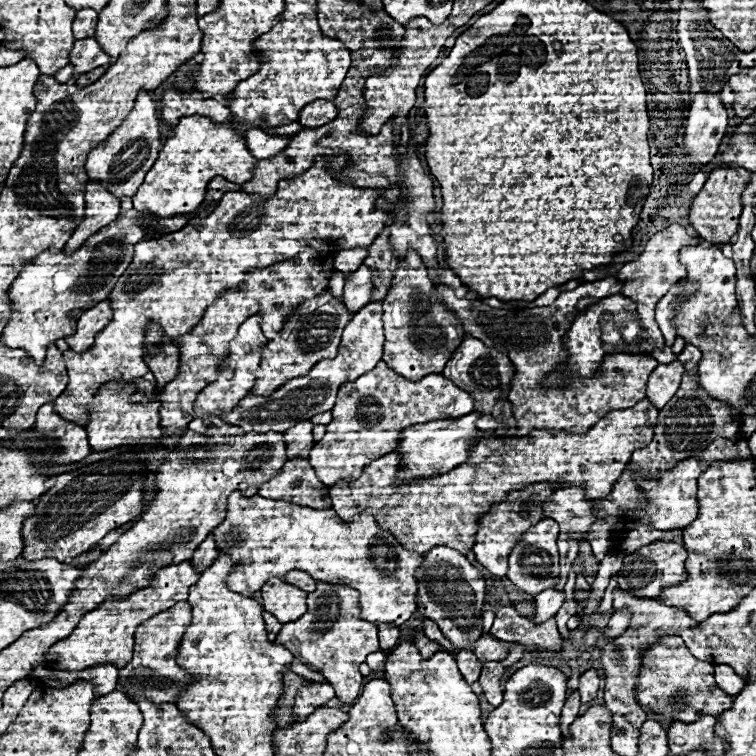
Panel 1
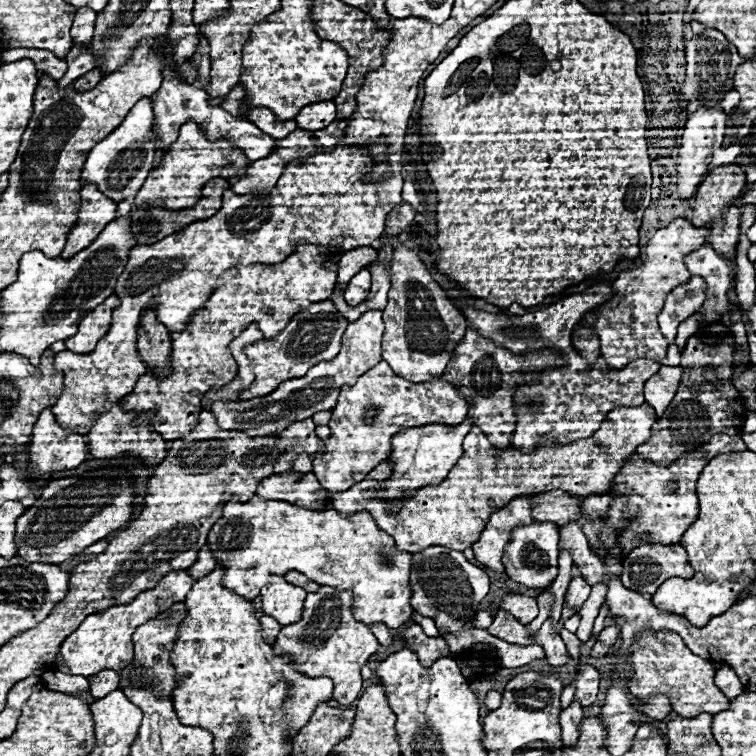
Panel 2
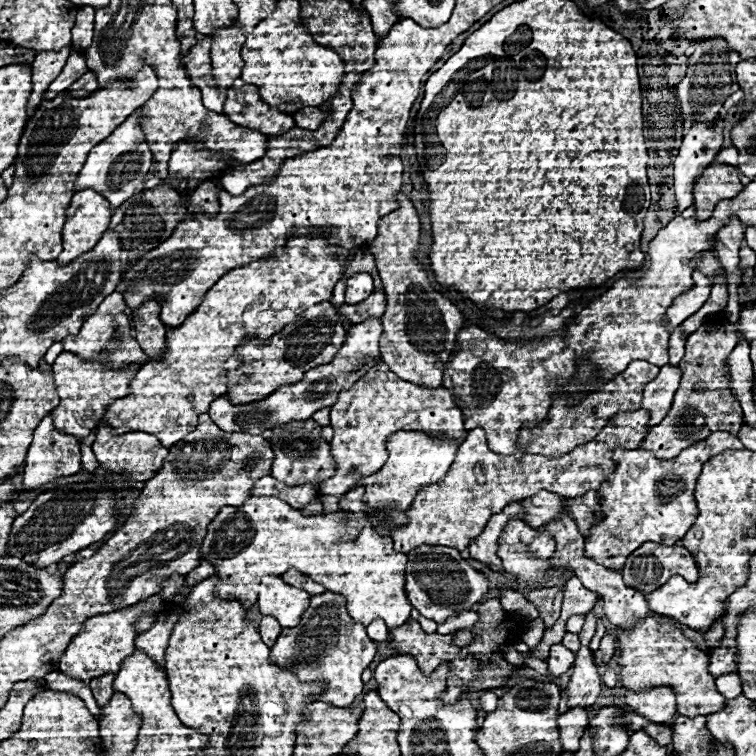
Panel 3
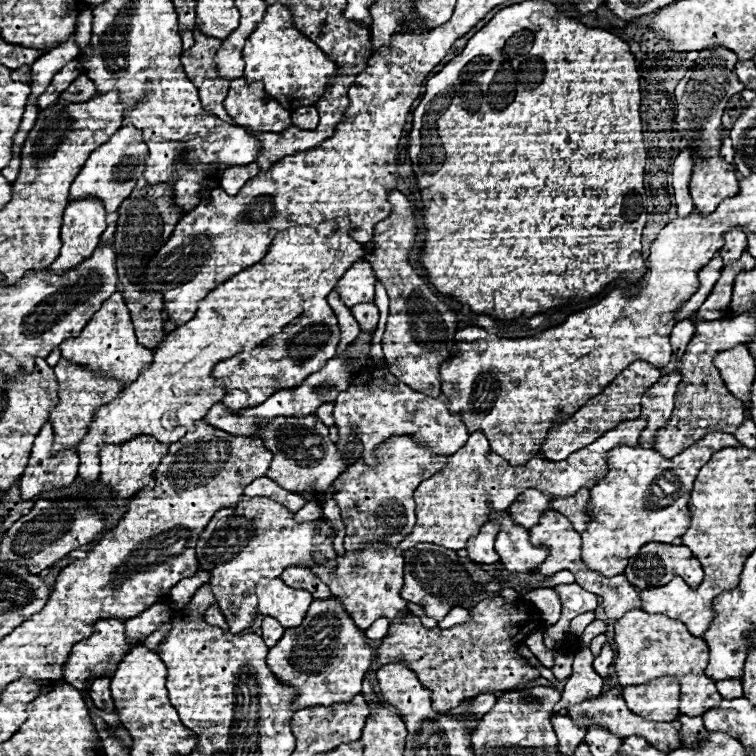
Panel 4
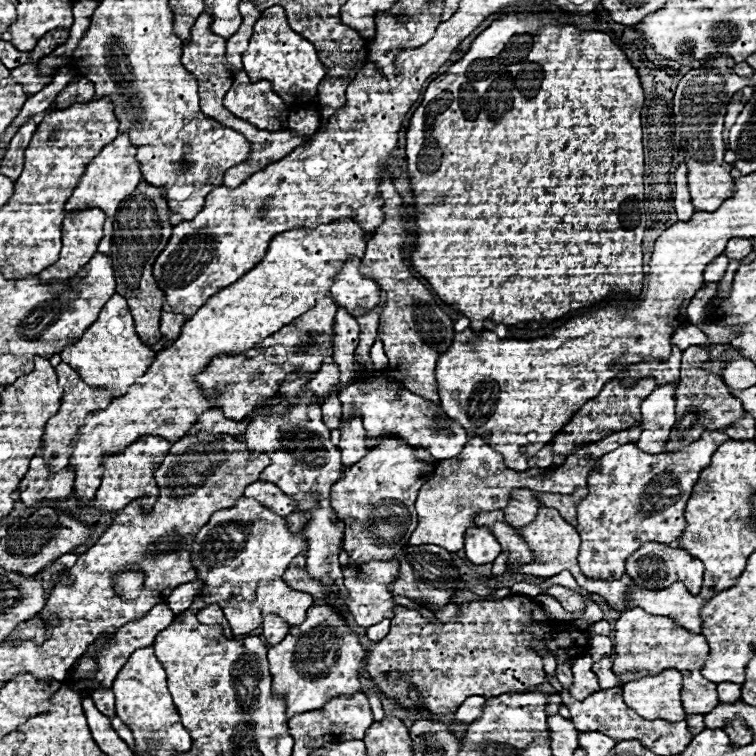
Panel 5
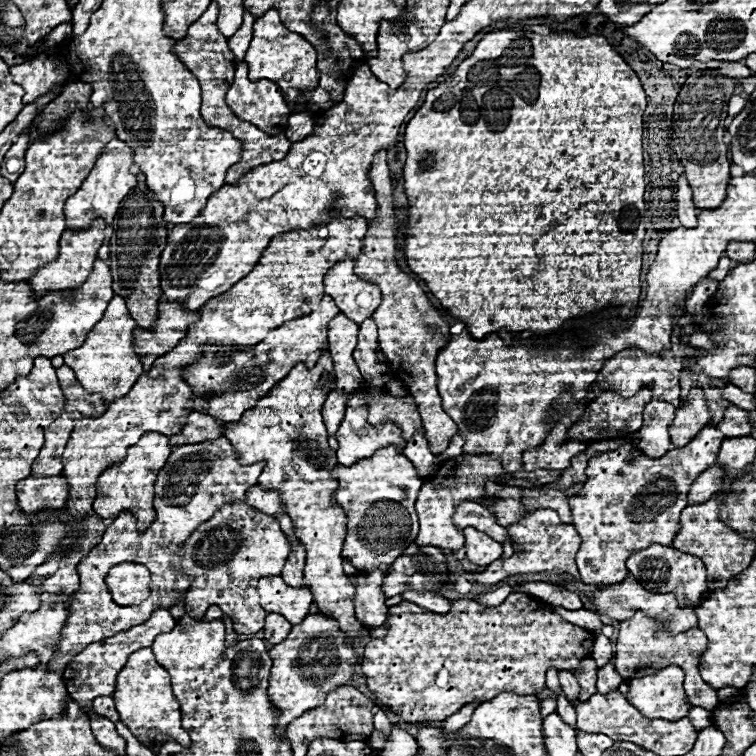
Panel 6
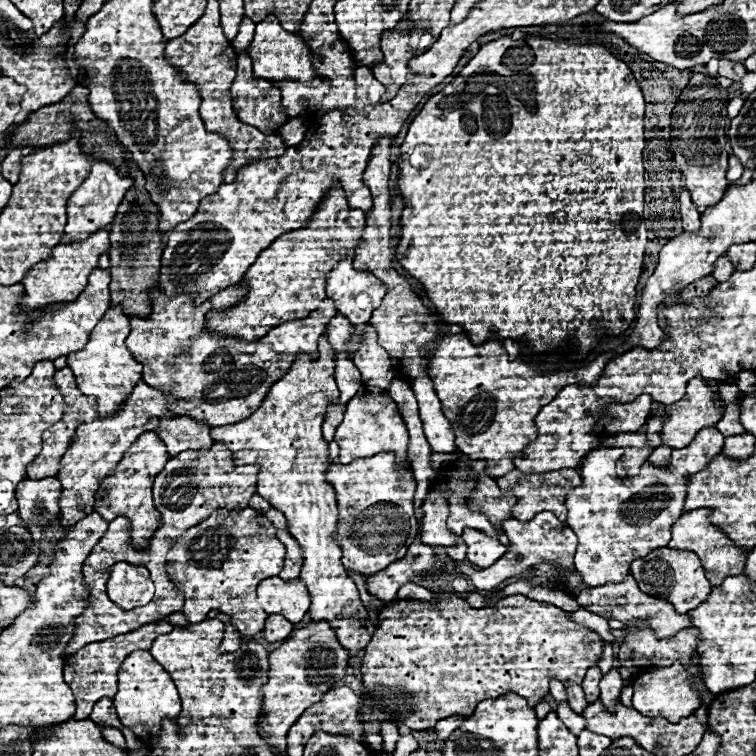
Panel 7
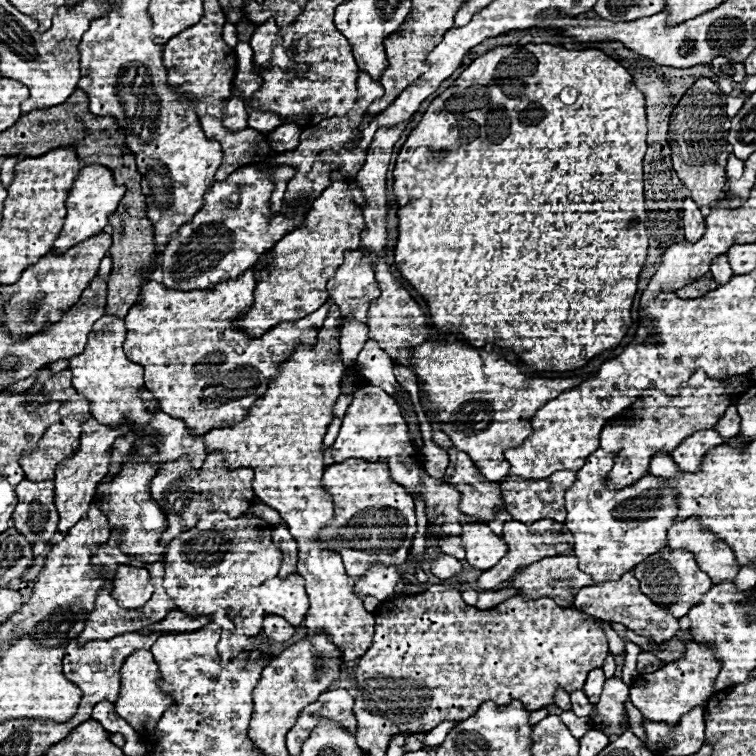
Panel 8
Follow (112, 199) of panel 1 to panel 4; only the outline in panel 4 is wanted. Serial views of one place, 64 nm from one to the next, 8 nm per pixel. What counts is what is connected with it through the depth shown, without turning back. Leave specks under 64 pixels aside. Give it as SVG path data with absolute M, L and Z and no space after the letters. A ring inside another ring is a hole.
M98 198L72 200L66 206L62 222L62 250L50 264L50 270L62 274L80 264L98 246L102 232L106 230L106 210Z

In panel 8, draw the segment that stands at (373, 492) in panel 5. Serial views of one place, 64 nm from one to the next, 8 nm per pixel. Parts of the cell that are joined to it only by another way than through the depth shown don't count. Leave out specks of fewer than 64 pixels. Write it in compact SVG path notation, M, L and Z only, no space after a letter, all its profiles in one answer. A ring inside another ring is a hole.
M346 460L340 464L332 464L326 468L324 472L324 490L328 490L328 494L332 494L332 502L334 502L334 520L328 522L328 526L322 532L322 538L326 542L336 542L336 544L328 544L328 548L334 548L336 552L340 552L342 562L346 566L346 572L350 576L362 576L366 574L372 566L380 564L380 566L400 566L406 562L408 550L412 546L412 538L416 534L416 516L414 516L414 500L412 494L408 494L404 488L400 488L392 478L390 478L390 470L388 470L388 462L386 460L376 460L376 462L368 462L368 460Z

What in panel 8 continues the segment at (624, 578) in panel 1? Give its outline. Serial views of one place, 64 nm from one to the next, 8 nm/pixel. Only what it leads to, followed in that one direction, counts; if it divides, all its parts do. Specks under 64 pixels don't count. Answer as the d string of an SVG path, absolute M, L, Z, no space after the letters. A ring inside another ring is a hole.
M660 550L650 554L644 562L634 566L634 576L640 582L640 590L652 598L652 602L668 606L676 618L686 616L688 610L696 606L696 602L700 602L700 598L712 588L710 578L698 568L694 554L688 550Z

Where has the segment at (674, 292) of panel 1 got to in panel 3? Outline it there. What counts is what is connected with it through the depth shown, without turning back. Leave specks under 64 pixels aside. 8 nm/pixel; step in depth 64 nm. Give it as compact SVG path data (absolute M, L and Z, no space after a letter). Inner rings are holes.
M694 272L692 278L694 278L694 286L688 292L678 294L672 300L672 306L666 310L666 318L668 318L666 328L668 328L668 332L674 332L676 326L682 324L682 320L686 320L694 312L698 312L710 296L712 280L704 274L700 274L700 272Z

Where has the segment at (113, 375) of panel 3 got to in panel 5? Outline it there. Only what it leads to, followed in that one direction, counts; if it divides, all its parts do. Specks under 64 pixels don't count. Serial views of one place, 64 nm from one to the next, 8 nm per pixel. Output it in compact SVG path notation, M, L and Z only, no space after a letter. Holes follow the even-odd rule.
M60 362L58 366L56 366L56 374L58 374L58 384L60 384L60 388L64 390L64 394L62 394L62 402L60 402L60 408L58 408L58 412L48 420L48 424L46 424L46 434L44 434L44 442L46 442L46 446L44 446L44 454L51 459L51 472L58 472L62 468L66 467L69 463L70 453L68 453L68 448L74 444L74 440L76 440L76 434L78 434L78 430L82 428L82 424L84 424L84 418L88 416L88 414L94 414L94 410L102 410L104 406L108 406L108 402L112 400L112 396L114 396L114 392L110 390L110 388L92 388L92 386L88 386L82 378L80 378L80 374L76 372L76 370L72 370L68 364L64 364L64 362Z

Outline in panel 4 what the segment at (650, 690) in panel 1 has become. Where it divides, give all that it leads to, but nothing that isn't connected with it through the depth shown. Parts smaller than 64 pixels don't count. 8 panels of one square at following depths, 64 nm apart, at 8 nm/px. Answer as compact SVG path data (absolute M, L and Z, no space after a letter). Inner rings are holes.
M632 610L614 624L614 634L618 650L614 666L616 678L622 687L640 686L664 676L676 678L676 682L680 684L680 712L688 716L702 716L722 702L722 696L716 692L716 682L704 674L708 664L708 646L702 638L692 636L682 622L676 622L662 614Z

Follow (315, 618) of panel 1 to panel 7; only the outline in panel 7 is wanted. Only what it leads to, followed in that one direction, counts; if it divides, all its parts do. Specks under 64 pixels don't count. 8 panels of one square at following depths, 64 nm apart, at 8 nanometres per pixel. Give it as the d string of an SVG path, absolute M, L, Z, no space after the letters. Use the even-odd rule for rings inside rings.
M306 622L302 628L294 630L292 636L280 644L274 652L270 652L270 670L268 670L268 684L264 684L264 726L260 726L260 734L276 746L276 750L286 748L286 732L288 728L300 718L300 714L322 700L322 696L334 688L334 682L340 682L346 676L350 654L340 646L336 640L336 632L328 622Z

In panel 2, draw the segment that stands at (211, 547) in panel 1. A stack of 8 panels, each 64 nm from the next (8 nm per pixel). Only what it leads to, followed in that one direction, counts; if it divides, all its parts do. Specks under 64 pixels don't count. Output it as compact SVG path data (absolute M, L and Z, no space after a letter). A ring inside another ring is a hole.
M208 544L198 552L198 562L194 562L190 568L188 568L188 572L192 574L192 578L202 578L202 576L206 576L206 574L210 574L214 568L216 568L216 558L212 556L212 552L210 552L210 548L208 548Z

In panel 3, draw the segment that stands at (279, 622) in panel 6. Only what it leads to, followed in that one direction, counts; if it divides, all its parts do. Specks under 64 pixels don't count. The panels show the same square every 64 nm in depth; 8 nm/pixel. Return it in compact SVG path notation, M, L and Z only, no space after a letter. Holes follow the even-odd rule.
M264 616L264 618L262 618L262 622L260 622L260 634L262 634L262 640L264 640L268 646L274 646L280 630L282 630L282 626L278 624L276 618L272 618L272 616Z

